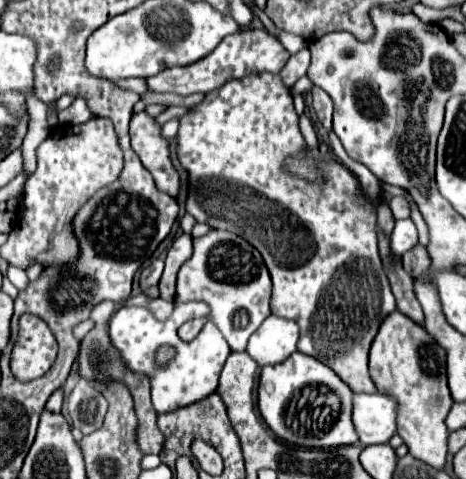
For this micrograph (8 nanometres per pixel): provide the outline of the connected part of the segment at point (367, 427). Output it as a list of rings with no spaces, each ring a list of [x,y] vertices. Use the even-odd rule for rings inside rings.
[[[358,393],[354,395],[352,421],[362,445],[388,443],[396,433],[398,403],[384,393]]]

